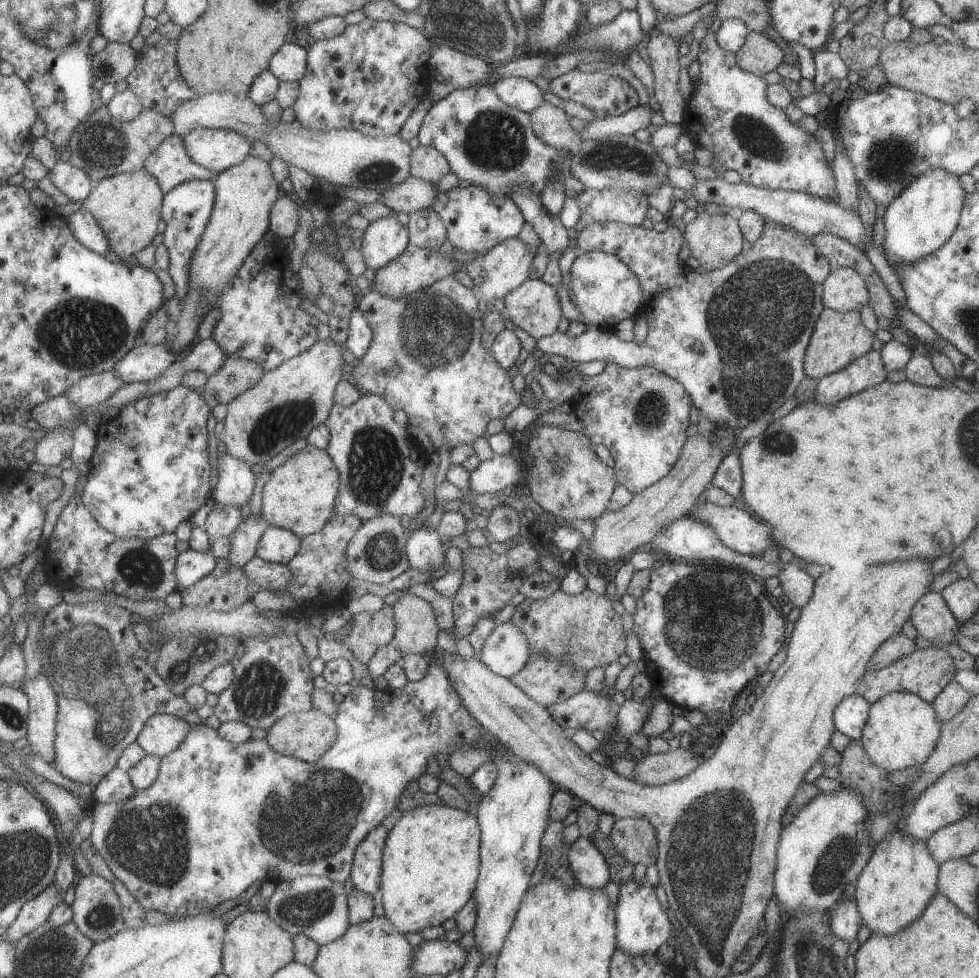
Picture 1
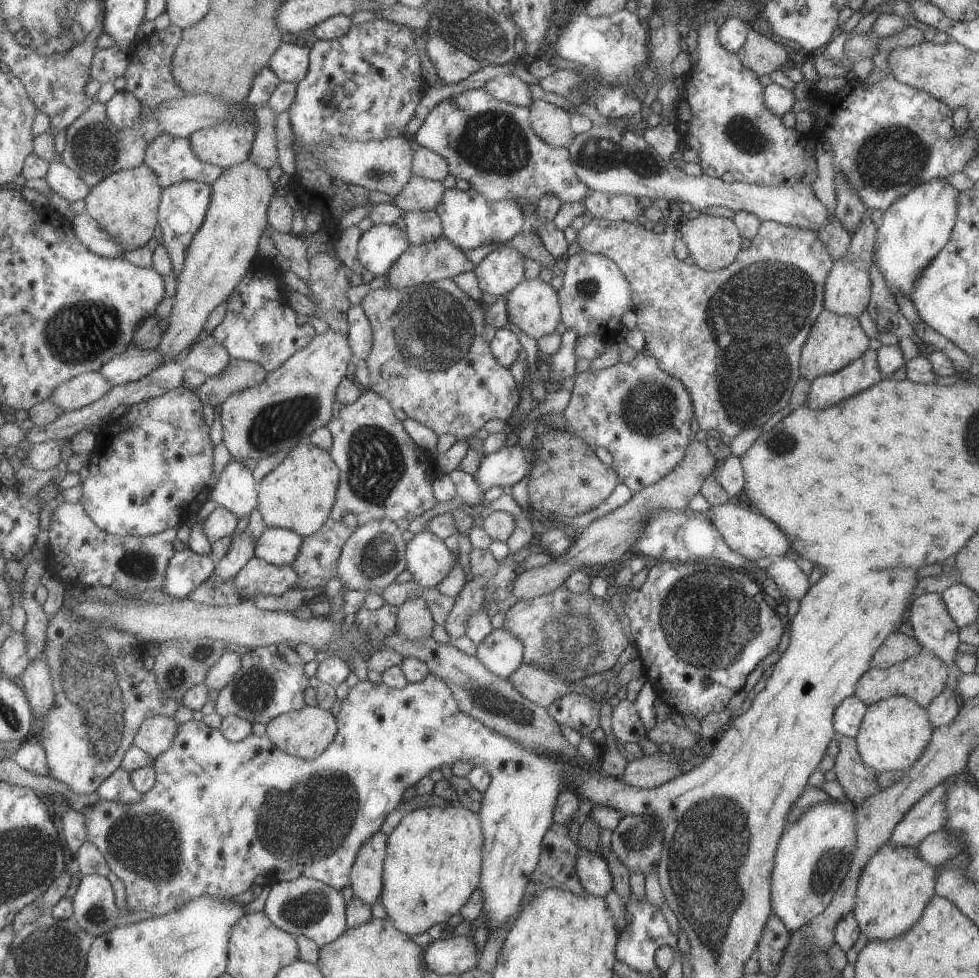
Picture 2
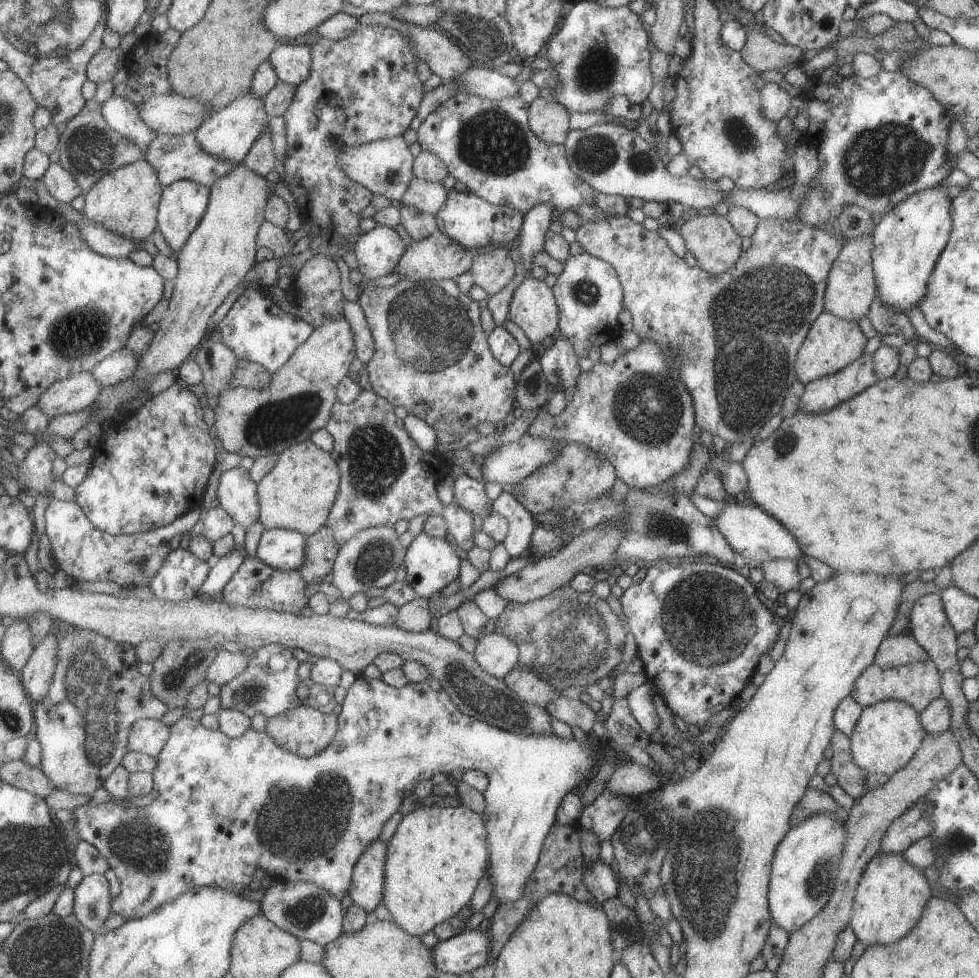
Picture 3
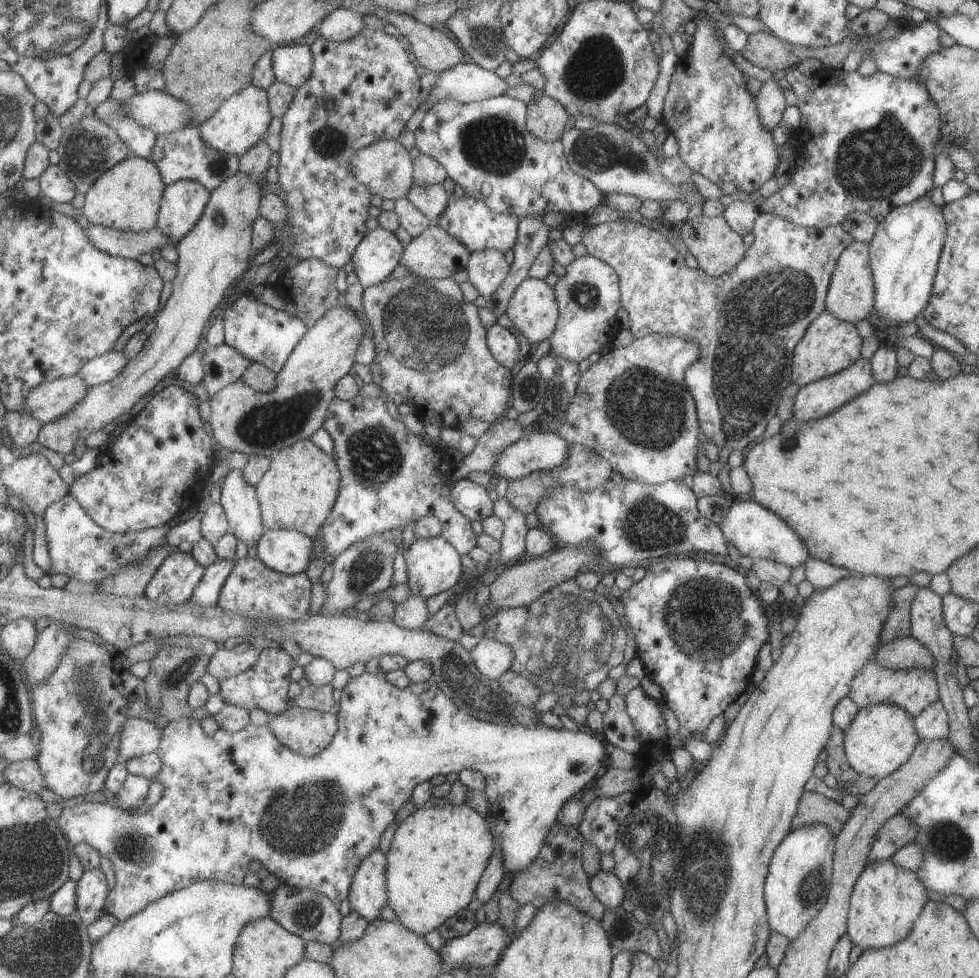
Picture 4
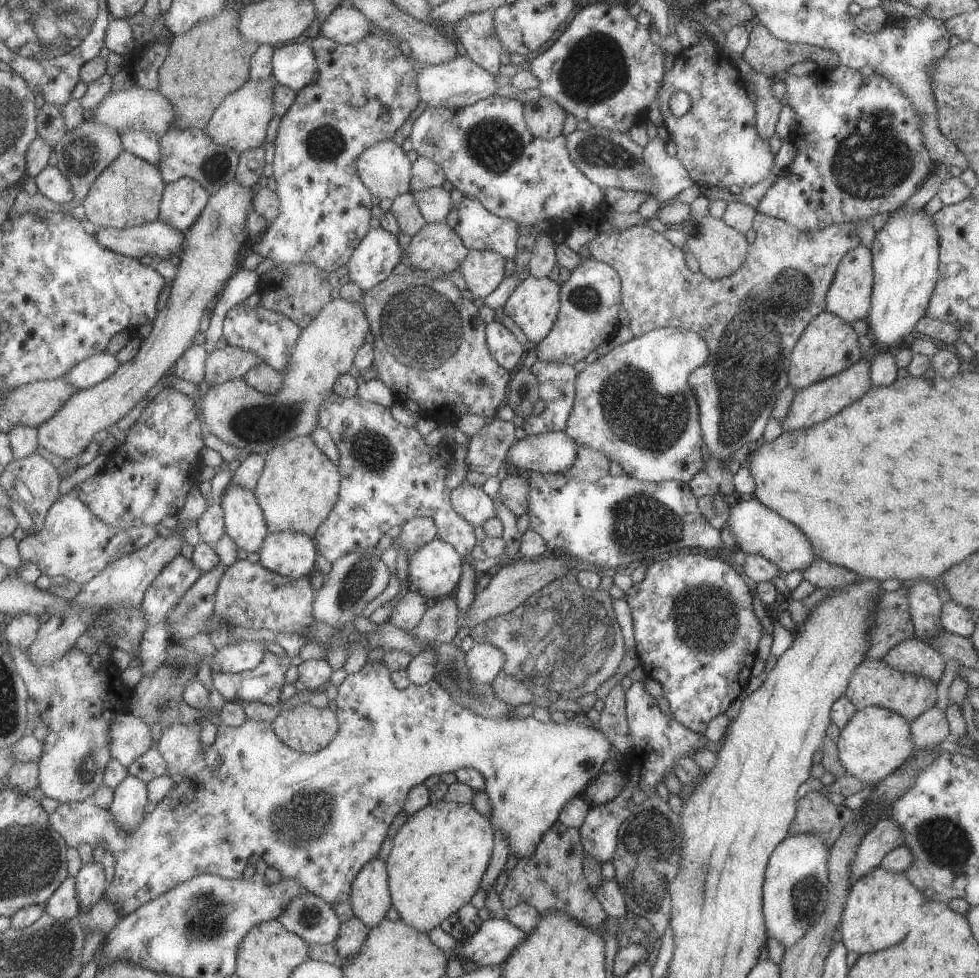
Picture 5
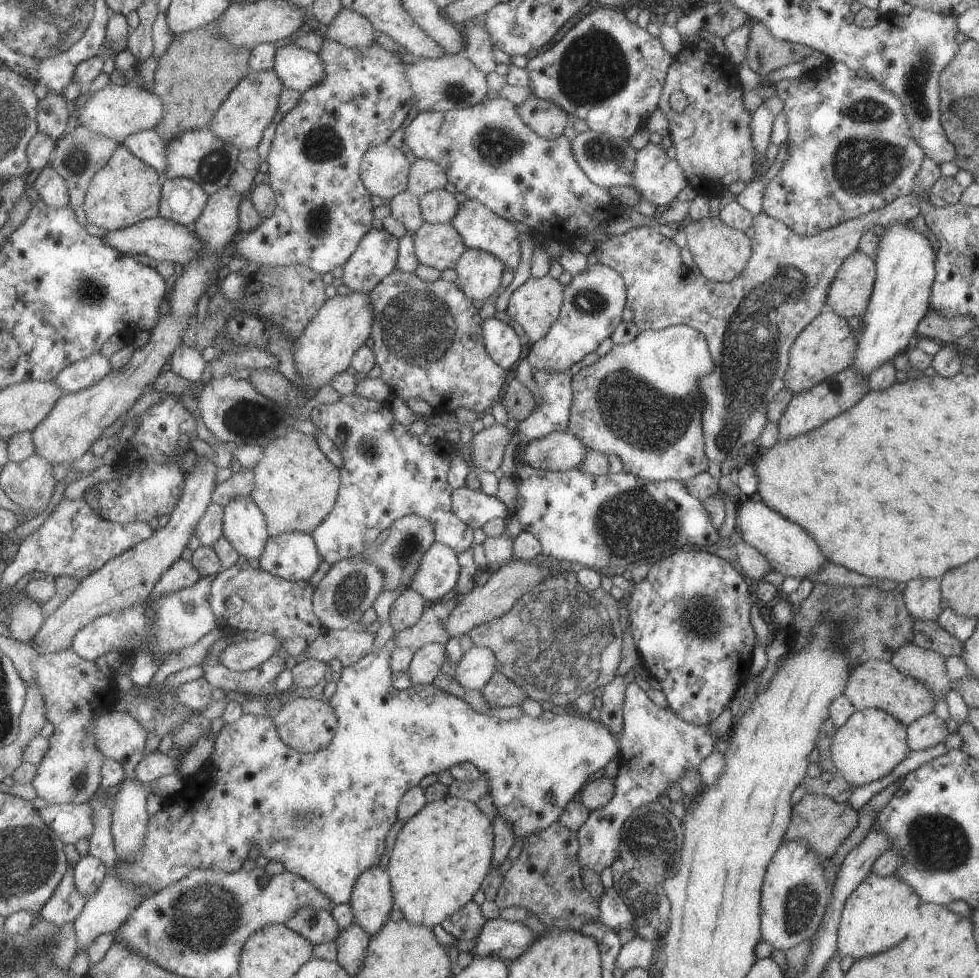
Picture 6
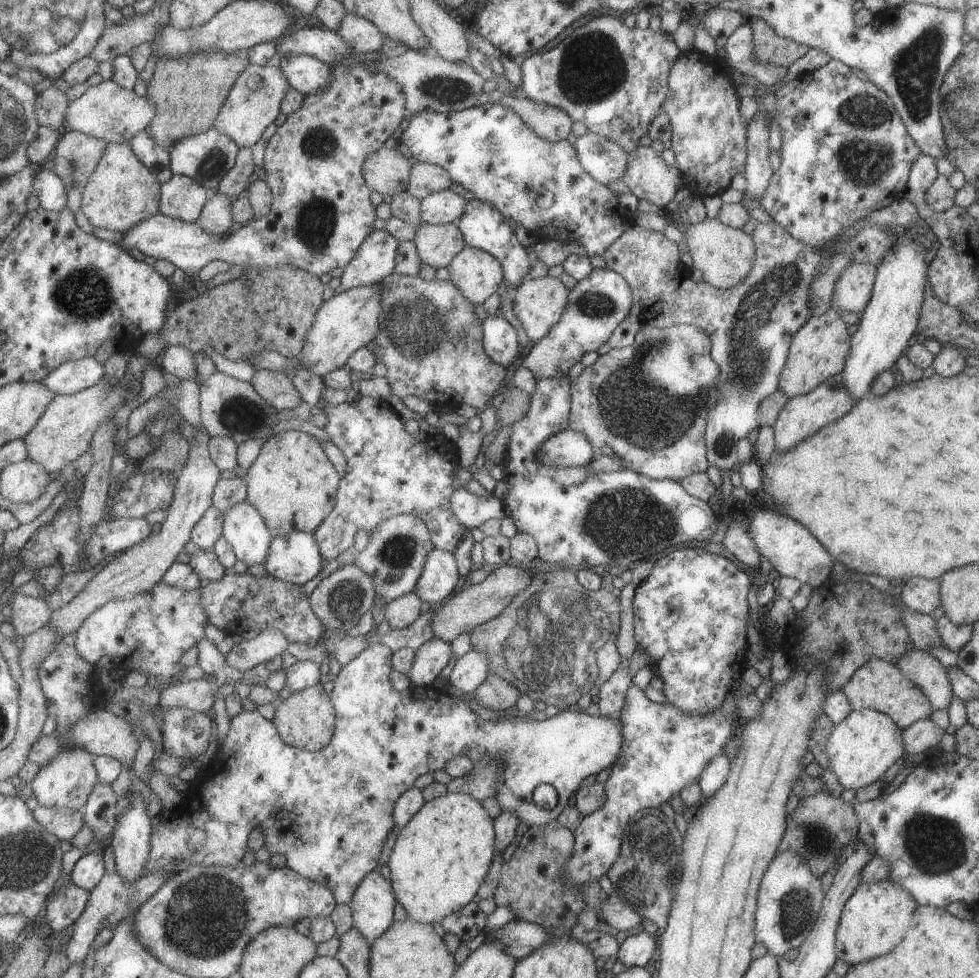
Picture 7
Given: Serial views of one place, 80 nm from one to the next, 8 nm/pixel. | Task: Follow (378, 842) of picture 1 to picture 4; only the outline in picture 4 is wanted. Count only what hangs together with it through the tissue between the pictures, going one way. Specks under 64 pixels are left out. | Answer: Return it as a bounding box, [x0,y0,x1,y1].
[346,847,387,922]

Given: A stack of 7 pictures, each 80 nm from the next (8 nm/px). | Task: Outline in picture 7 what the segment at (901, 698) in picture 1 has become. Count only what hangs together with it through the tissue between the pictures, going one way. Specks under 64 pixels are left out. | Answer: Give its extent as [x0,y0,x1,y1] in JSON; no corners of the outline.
[826,709,905,790]

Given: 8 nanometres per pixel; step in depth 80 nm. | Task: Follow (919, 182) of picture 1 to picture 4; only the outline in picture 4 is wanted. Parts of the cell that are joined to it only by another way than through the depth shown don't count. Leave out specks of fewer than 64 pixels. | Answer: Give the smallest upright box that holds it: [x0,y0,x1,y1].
[868,194,946,325]

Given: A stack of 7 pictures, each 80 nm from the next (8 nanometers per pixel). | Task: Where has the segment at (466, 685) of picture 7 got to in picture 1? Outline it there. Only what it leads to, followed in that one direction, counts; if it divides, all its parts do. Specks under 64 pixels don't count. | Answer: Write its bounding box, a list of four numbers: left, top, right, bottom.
[480,622,530,678]

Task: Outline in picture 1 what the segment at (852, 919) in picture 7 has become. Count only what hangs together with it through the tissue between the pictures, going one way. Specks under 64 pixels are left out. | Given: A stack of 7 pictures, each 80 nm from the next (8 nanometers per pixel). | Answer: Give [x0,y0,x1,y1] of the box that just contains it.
[853,830,938,934]

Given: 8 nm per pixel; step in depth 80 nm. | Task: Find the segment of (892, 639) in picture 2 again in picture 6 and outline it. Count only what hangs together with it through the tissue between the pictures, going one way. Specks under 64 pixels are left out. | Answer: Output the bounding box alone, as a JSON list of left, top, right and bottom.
[888,642,952,701]

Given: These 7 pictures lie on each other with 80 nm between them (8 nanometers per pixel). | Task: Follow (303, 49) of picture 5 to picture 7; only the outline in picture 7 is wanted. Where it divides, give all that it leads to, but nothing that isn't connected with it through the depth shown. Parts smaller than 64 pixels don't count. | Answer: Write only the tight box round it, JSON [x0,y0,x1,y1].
[277,54,330,95]

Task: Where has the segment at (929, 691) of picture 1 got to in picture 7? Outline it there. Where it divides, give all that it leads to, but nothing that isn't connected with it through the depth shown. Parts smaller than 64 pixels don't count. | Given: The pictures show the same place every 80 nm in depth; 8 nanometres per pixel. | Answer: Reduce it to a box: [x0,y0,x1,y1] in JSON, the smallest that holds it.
[839,658,933,729]

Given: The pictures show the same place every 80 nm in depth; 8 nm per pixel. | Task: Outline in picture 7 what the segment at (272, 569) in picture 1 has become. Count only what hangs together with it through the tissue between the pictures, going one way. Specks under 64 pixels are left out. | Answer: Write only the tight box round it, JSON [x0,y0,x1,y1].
[202,570,327,646]

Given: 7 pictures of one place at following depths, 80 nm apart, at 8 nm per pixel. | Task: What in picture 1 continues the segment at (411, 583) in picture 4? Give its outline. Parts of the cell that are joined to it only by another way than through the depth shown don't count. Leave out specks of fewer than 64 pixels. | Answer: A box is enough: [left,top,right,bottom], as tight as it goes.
[406,525,447,571]

